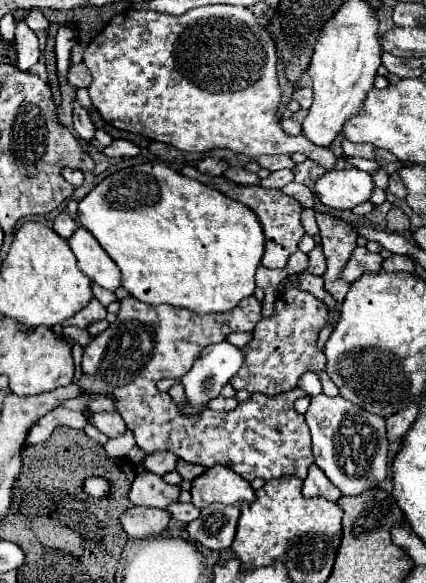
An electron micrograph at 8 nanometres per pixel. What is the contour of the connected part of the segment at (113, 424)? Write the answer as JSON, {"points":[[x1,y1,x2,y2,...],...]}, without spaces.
{"points":[[113,410,113,412,95,412,95,414,89,416,89,422,109,438,117,438,127,430,127,426,121,420,121,414,117,410]]}

